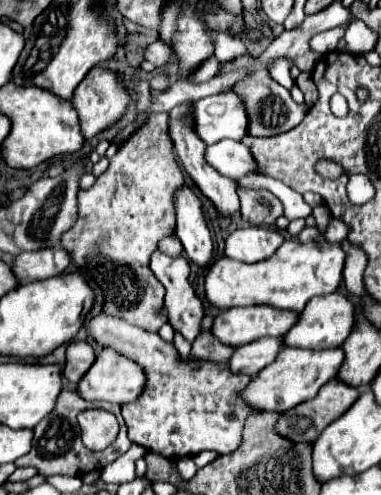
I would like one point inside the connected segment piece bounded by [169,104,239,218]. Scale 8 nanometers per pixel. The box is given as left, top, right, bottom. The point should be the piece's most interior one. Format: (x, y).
(222, 191)

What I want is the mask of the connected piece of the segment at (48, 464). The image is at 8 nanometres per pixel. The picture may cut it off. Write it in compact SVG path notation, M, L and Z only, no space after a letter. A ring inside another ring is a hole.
M63 386L63 390L59 392L57 396L57 404L55 408L51 410L51 414L47 414L35 428L33 428L33 446L31 450L21 456L15 464L17 466L35 466L39 470L39 474L43 476L49 476L49 474L65 474L65 476L83 476L85 472L89 470L95 470L95 468L105 468L107 464L111 464L115 458L119 458L123 452L129 450L131 446L131 440L127 438L127 426L125 422L121 422L123 416L121 416L121 406L117 404L105 404L105 402L87 402L83 398L79 398L75 394L75 390L71 390L71 386ZM87 408L103 408L103 410L109 410L109 412L117 412L117 418L119 418L119 424L121 424L121 430L119 430L119 436L117 440L107 446L105 450L101 452L93 452L93 450L87 450L83 444L81 444L81 434L79 434L79 424L77 424L77 414L87 410Z

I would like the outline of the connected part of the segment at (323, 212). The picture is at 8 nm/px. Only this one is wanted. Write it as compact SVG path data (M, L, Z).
M315 206L313 208L313 216L315 216L315 220L317 220L317 228L321 230L321 232L325 232L325 226L327 226L327 222L329 222L329 210L327 210L327 206Z

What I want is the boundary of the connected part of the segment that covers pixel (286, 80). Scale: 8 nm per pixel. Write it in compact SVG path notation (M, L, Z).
M279 58L277 64L271 66L273 78L275 78L281 86L285 86L285 88L291 88L291 86L293 86L293 78L291 78L291 74L289 74L289 68L291 68L291 66L293 66L293 62L291 62L291 60L285 60L285 58Z

